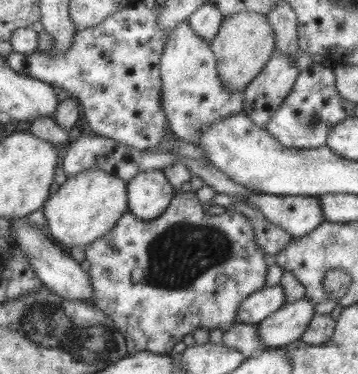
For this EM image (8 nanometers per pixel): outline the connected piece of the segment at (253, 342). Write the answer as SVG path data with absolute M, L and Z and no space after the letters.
M235 322L222 331L221 343L236 349L243 357L258 356L264 349L256 334L256 324Z

